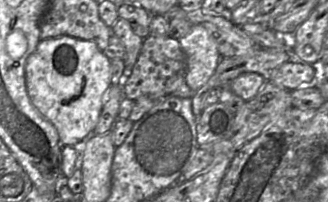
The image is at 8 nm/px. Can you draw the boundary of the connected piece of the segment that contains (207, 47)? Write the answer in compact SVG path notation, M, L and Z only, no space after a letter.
M193 25L179 43L186 60L185 82L196 92L214 74L222 57L214 38L201 25Z

